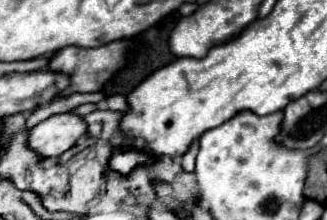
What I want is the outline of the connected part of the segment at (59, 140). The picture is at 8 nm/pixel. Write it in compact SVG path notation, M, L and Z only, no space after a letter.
M56 114L28 132L28 148L40 158L58 158L84 136L86 124L74 114Z

